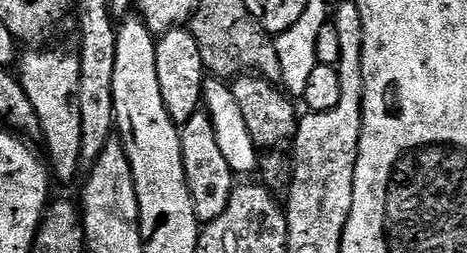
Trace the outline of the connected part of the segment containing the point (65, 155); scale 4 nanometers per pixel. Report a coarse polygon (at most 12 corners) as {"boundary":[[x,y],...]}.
{"boundary":[[30,48],[18,83],[40,120],[53,177],[80,156],[80,60]]}

